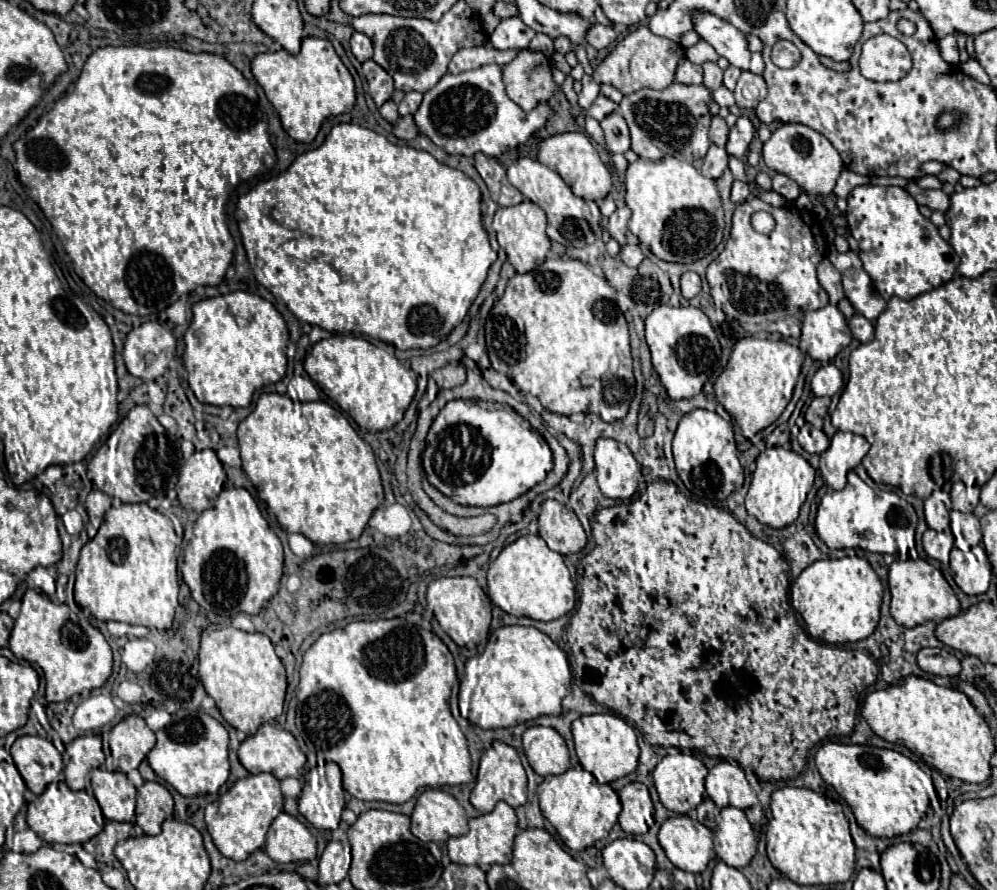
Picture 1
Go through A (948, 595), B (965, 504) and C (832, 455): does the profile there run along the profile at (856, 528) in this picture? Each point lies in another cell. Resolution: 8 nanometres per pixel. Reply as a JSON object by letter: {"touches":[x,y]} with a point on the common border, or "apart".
{"A":{"touches":[909,545]},"B":"apart","C":{"touches":[845,484]}}

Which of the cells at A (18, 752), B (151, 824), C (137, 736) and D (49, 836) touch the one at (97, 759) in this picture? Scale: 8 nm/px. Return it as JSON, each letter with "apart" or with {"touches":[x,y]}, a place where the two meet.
{"A":{"touches":[63,768]},"B":"apart","C":{"touches":[102,748]},"D":{"touches":[74,789]}}

